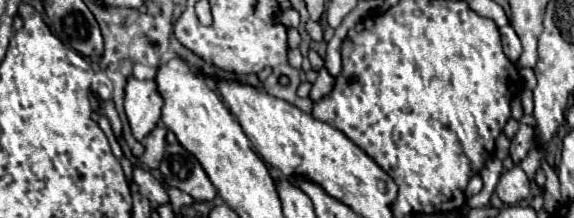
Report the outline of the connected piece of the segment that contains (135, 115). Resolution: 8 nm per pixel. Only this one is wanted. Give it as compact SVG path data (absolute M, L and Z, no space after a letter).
M130 78L126 84L124 108L134 138L138 142L144 140L156 128L162 110L162 98L154 80Z

